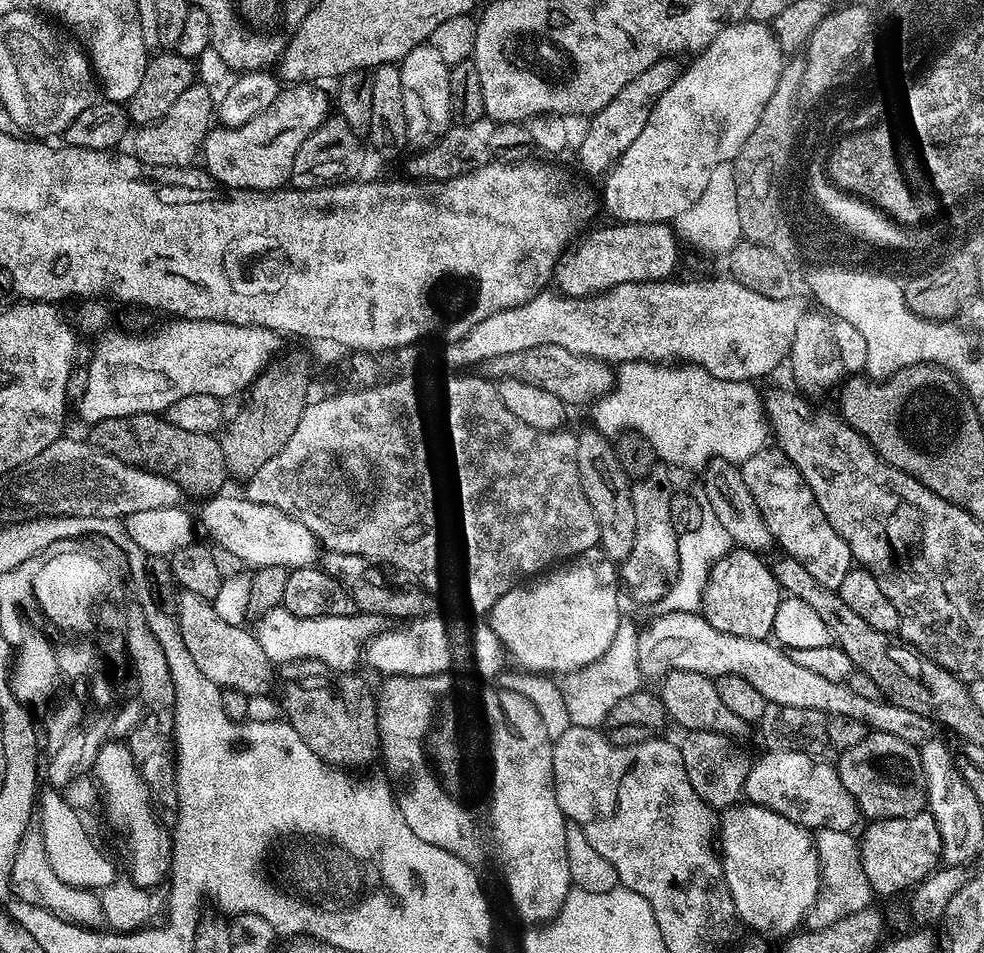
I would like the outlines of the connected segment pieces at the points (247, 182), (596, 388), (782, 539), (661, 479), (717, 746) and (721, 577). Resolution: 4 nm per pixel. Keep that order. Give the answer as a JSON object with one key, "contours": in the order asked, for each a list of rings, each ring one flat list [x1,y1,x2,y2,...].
{"contours":[[[308,82,285,87,278,99,270,106,266,106,262,114,250,118,250,122,237,128,213,127,204,139,202,149,202,161,204,160,205,166,208,167,209,174,216,179,213,181,228,190,249,192,271,192,285,187,291,181,294,158,298,150,302,150,302,142,306,142,306,138,310,138,310,134,314,134,316,127,329,115,329,93,327,96,320,88,323,87,313,86]],[[534,346,530,350,518,350,518,354,502,354,488,361,486,368,493,372,493,377,530,382,530,386,550,390,554,398,569,406,602,399,611,392,614,383,613,365,595,360,593,356,579,356,570,350,562,350,562,346]],[[765,446,759,448,750,458,746,458,739,465,739,470,742,478,745,479,747,489,754,496,754,502,764,513,765,524,773,541,776,544,780,543,785,548,783,551,800,562,822,586,839,590,842,586,842,578,846,578,846,574,854,567,850,546,846,546,846,542,842,542,834,526,826,522,826,514,822,514,822,510,814,506,812,491,806,486,796,488,798,473,790,458,786,458,786,454,778,446]],[[663,467,653,468,649,476,631,485,632,509,636,519,634,550,622,561,624,584,640,604,660,604,678,578,678,533,670,518,670,502,674,495,672,480,663,472]],[[688,732,678,747,682,762,686,766,686,778,694,786,694,794,702,798,713,810,731,808,744,796,746,778,750,774,753,761,736,745,735,739,723,736,720,732]],[[737,547,727,552,720,559,708,575,708,582,704,587,702,597,702,615,708,619,710,626,716,630,722,630,726,634,734,634,738,638,752,638,753,640,768,640,772,636,774,626,774,614,778,614,778,606,782,599,782,589,776,581,771,567,759,560,755,551,748,551]]]}

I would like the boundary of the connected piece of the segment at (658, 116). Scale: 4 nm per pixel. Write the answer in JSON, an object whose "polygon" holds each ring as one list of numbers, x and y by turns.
{"polygon":[[749,19,738,24,727,23,708,43,707,48,693,59,696,61,671,81,669,88,653,104,642,134,634,139,620,160,611,167,604,180,608,180,604,188,602,184,602,208,613,216,613,221,626,224,668,224,686,214,686,210,690,210,690,206,702,198,702,190,706,190,706,182,710,182,712,173,708,168,710,134,712,130,718,130,718,118,726,118,726,112,732,112,732,94,736,94,736,62,748,60,748,56,778,54,781,50,780,46,774,46,775,40,769,25]]}

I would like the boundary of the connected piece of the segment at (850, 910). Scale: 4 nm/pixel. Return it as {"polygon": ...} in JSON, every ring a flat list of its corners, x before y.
{"polygon":[[819,829,815,833,816,856,820,860,820,892,816,896,816,905,806,917,807,930,822,930,834,926,834,922,865,911,874,900,874,891,870,882,866,882,866,870,862,870,860,841,852,832,842,830]]}

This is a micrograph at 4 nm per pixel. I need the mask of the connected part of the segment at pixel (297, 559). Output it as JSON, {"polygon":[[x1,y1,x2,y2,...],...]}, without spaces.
{"polygon":[[216,494,205,501,202,524,215,545,231,550,245,565,281,570,309,568,317,563,320,544,317,535,299,522,293,522,278,508,255,505,247,497]]}

